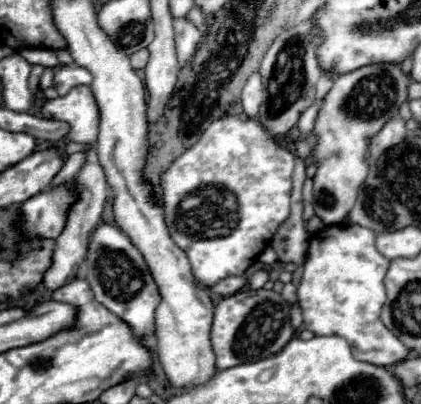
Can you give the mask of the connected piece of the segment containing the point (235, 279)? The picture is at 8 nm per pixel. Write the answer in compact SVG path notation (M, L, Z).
M232 275L232 277L222 279L218 285L214 285L212 291L218 295L234 295L246 285L246 281L248 281L246 275Z

